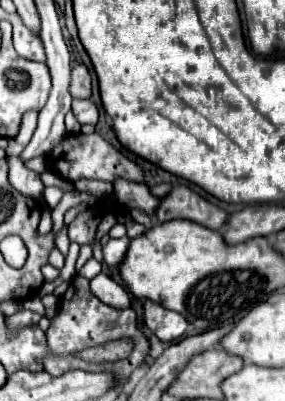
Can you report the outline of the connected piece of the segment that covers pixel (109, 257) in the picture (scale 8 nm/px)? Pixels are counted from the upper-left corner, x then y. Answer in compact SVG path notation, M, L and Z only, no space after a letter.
M128 236L110 238L108 244L104 246L104 260L106 260L110 266L118 268L120 262L122 262L122 258L124 258L124 254L126 254L126 250L128 250L128 244L130 244L130 238L128 238Z

